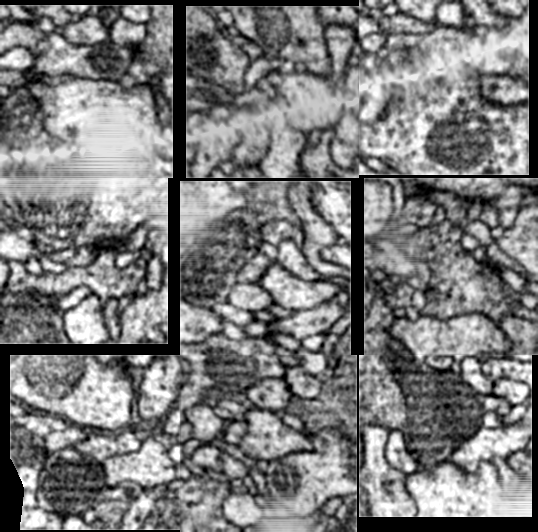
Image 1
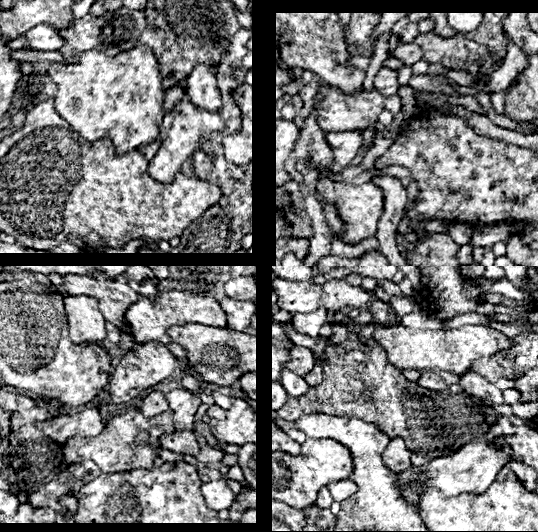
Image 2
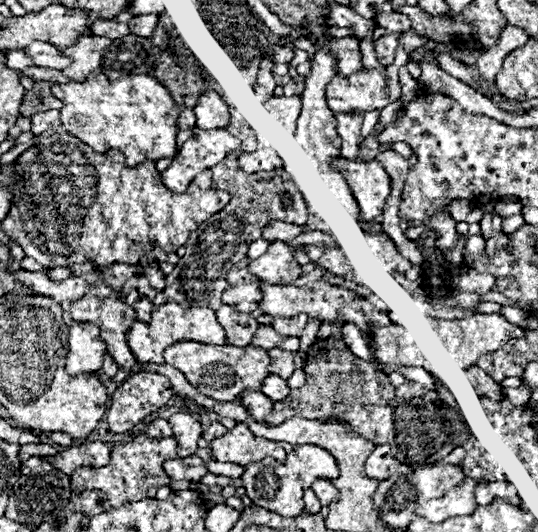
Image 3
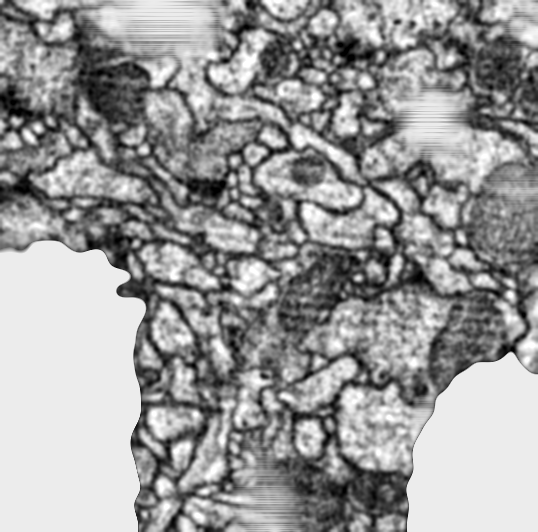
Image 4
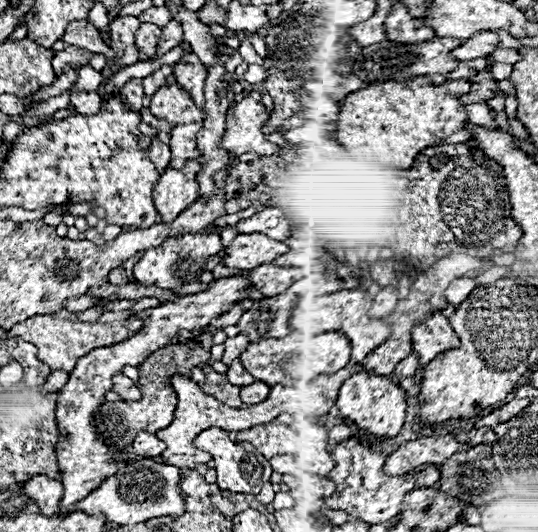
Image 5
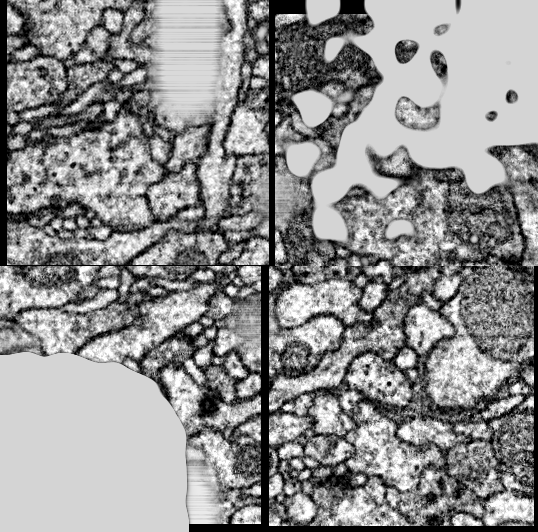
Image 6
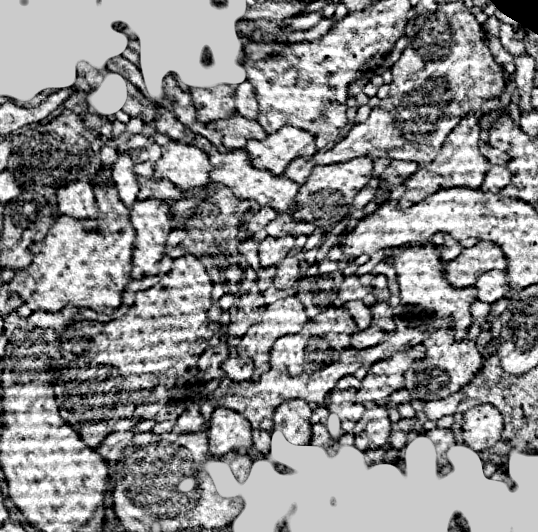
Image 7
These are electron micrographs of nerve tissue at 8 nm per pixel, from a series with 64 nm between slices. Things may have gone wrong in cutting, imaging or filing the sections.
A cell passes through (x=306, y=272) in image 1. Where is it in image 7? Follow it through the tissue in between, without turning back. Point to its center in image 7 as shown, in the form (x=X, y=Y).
(x=272, y=250)

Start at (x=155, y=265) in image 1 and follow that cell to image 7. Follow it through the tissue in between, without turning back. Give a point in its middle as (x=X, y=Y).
(x=236, y=368)

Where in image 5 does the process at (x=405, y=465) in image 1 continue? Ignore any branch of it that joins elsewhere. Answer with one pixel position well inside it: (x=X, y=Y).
(x=145, y=446)

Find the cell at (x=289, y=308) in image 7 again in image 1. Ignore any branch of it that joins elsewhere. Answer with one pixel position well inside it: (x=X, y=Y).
(x=142, y=322)

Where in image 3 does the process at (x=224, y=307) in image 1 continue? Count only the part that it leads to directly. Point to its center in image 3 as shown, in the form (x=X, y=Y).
(x=241, y=328)

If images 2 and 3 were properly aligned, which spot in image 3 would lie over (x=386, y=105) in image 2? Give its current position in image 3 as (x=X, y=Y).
(x=383, y=78)

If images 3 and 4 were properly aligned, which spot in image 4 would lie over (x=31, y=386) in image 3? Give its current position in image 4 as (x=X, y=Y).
(x=502, y=172)

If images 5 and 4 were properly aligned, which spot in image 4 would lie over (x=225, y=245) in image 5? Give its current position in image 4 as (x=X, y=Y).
(x=225, y=282)

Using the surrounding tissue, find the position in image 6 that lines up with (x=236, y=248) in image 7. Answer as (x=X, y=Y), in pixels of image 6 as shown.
(x=282, y=235)

